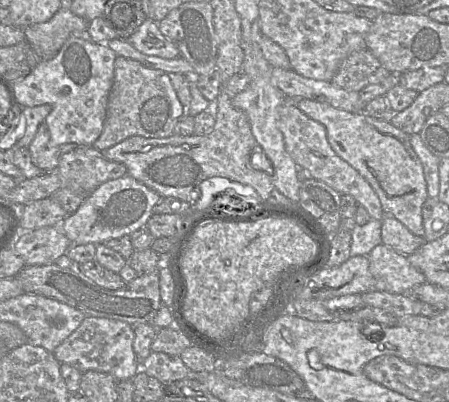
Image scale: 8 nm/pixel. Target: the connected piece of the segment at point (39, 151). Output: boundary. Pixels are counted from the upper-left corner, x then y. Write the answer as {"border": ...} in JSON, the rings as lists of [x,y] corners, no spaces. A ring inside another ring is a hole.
{"border":[[[42,123],[28,149],[32,162],[42,172],[56,172],[60,158],[77,147],[73,143],[52,146],[49,130],[46,124]]]}

